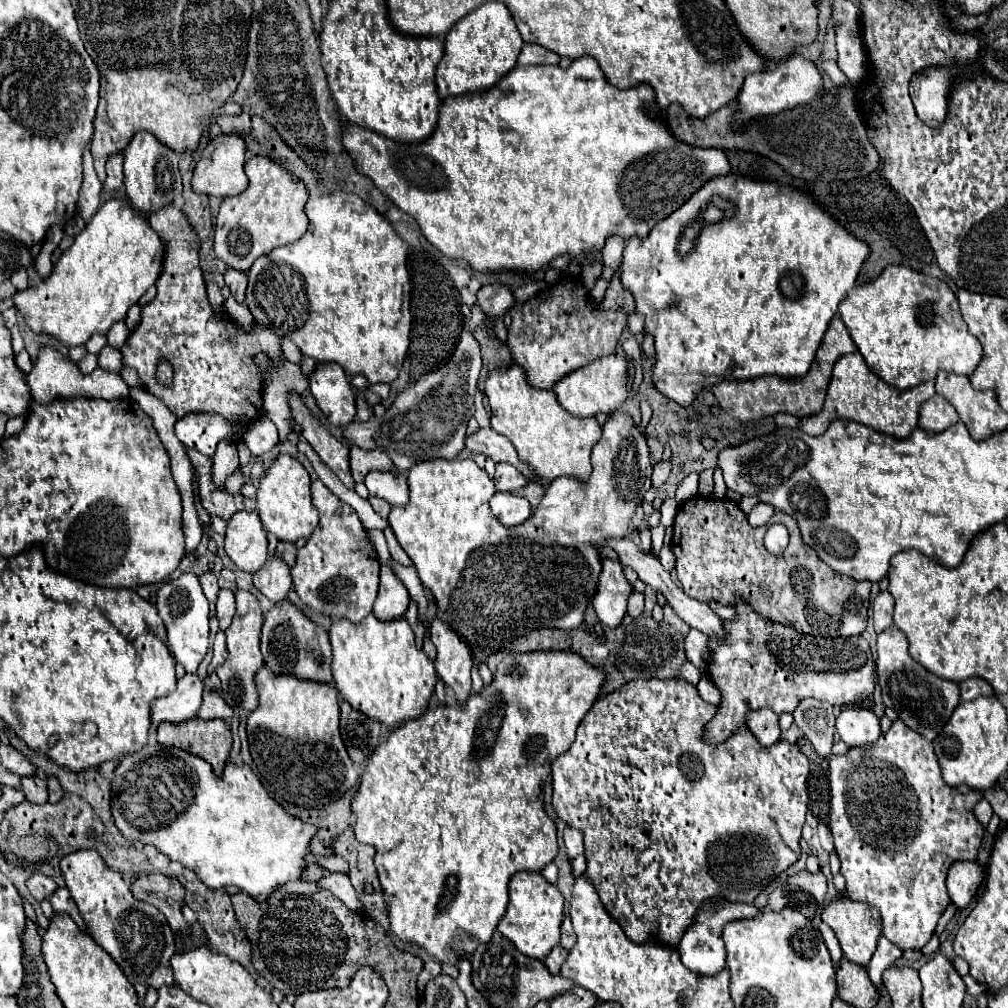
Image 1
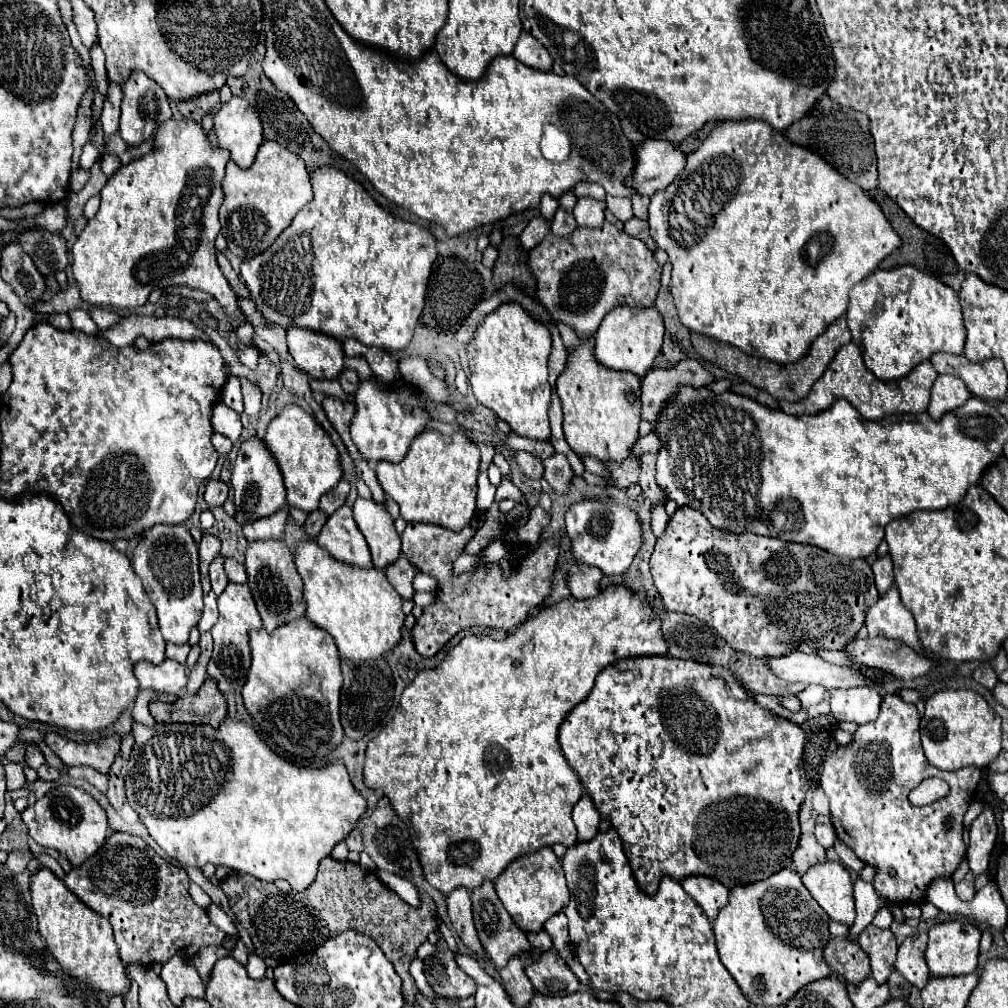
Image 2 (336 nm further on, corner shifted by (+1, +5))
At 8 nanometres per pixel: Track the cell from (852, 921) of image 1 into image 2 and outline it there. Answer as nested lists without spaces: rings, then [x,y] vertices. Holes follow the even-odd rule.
[[[835,861],[825,865],[815,865],[805,873],[803,885],[813,895],[813,899],[825,909],[825,913],[847,927],[855,921],[855,899],[853,899],[853,881],[849,871]]]

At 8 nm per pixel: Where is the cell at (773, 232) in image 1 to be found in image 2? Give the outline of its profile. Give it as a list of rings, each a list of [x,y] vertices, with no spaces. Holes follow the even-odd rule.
[[[755,119],[725,121],[717,125],[703,141],[703,145],[697,151],[689,153],[685,173],[681,173],[681,177],[673,181],[673,185],[657,191],[651,197],[649,225],[651,237],[655,239],[657,247],[669,255],[669,263],[673,267],[671,295],[679,313],[679,321],[693,333],[713,337],[721,343],[729,343],[745,351],[747,355],[769,359],[775,363],[795,363],[805,357],[811,349],[811,343],[847,311],[851,287],[867,277],[881,259],[885,259],[897,249],[897,245],[901,245],[901,239],[897,237],[897,233],[893,233],[891,225],[885,221],[885,215],[881,213],[881,209],[877,209],[877,203],[859,185],[853,185],[851,181],[847,181],[847,177],[841,177],[841,173],[821,161],[817,153],[809,153],[809,149],[801,149],[799,145],[789,145],[789,141],[785,141],[779,131],[767,127],[765,121]]]

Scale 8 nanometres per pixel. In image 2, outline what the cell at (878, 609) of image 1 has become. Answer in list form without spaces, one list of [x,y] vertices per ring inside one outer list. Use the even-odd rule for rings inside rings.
[[[885,555],[873,563],[873,573],[875,573],[875,585],[879,595],[885,595],[885,591],[893,585],[893,563],[891,557]]]

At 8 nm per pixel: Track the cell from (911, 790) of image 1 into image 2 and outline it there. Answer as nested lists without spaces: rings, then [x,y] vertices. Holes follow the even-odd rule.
[[[885,695],[877,721],[859,725],[851,743],[839,747],[823,763],[819,779],[831,801],[831,823],[837,839],[875,869],[873,887],[885,903],[893,905],[923,905],[929,885],[957,871],[967,849],[963,843],[963,815],[983,777],[982,770],[973,766],[949,773],[929,765],[919,739],[919,723],[921,715],[915,705],[901,701],[899,695]],[[929,777],[945,779],[951,785],[949,795],[927,807],[913,807],[907,799],[909,791]],[[949,817],[951,827],[947,829],[945,821]],[[889,869],[897,871],[897,881],[889,875]]]

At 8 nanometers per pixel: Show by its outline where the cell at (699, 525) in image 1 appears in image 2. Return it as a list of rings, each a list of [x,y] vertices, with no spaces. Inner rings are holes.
[[[679,507],[669,519],[651,555],[651,575],[667,611],[687,613],[705,621],[733,649],[753,657],[779,657],[781,653],[789,653],[789,649],[801,649],[803,653],[843,649],[865,625],[865,611],[879,597],[865,559],[849,561],[813,545],[717,529],[693,507]]]

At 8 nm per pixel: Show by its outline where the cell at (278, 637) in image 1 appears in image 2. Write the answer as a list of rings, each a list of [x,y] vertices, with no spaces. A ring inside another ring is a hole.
[[[259,541],[249,543],[245,553],[245,569],[247,569],[247,585],[257,603],[259,615],[263,619],[263,629],[273,633],[277,627],[291,623],[299,617],[305,617],[305,601],[303,601],[303,583],[295,569],[293,553],[283,541]]]

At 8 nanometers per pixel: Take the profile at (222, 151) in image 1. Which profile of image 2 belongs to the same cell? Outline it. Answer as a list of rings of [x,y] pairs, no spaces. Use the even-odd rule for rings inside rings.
[[[233,97],[229,103],[221,105],[215,113],[213,129],[219,147],[231,153],[231,161],[235,161],[241,169],[253,165],[257,149],[263,141],[263,129],[259,115],[245,99]]]

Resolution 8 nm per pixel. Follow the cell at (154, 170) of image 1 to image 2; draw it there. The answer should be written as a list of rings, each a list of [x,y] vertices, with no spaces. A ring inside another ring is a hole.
[[[133,73],[129,81],[123,85],[123,105],[121,105],[121,127],[119,133],[127,147],[137,147],[143,141],[151,139],[157,127],[171,119],[171,107],[163,93],[163,89],[143,73]]]

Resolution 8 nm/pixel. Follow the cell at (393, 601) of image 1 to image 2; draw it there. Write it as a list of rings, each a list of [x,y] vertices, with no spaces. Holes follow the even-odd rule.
[[[361,497],[353,503],[353,517],[367,539],[373,565],[385,571],[401,555],[401,539],[395,533],[393,519],[387,515],[383,505]]]

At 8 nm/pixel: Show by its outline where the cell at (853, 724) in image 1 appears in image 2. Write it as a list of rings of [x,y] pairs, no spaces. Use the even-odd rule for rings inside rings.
[[[851,687],[831,691],[831,713],[837,721],[865,725],[877,719],[881,697],[873,687]]]

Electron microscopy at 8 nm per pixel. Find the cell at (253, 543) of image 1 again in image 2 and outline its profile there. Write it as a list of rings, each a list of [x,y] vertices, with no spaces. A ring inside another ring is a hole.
[[[253,437],[241,445],[235,465],[233,465],[231,485],[235,489],[233,503],[237,509],[235,519],[239,525],[269,517],[285,505],[285,485],[283,485],[281,471],[277,469],[277,463],[273,463],[273,457],[269,457],[269,451],[261,445],[261,439],[257,439],[257,437]]]

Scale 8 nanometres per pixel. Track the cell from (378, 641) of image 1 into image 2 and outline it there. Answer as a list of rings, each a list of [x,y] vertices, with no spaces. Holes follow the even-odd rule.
[[[315,541],[297,545],[295,565],[303,579],[307,619],[335,639],[341,659],[359,667],[387,657],[401,643],[401,627],[405,627],[405,613],[401,609],[403,599],[383,571],[375,567],[357,569],[333,561]]]

